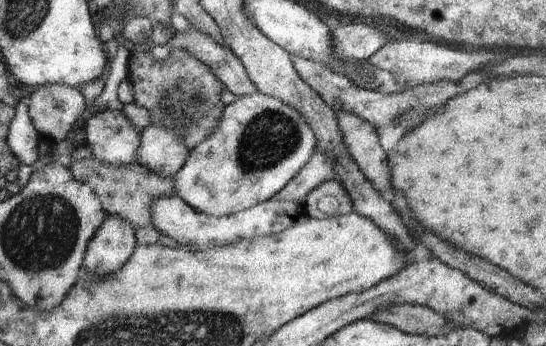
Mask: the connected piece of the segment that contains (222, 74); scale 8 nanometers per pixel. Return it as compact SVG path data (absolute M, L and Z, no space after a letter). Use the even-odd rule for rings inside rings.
M191 26L187 32L173 33L170 44L202 62L232 94L240 97L258 92L237 56L227 46L217 44L208 34Z

